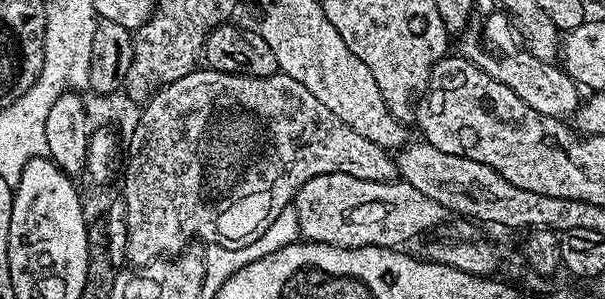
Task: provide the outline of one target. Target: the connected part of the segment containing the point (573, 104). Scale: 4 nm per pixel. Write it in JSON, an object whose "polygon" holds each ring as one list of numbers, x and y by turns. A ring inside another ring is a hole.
{"polygon":[[472,26,465,29,459,37,459,40,461,40,458,50,461,55,475,62,480,69,490,74,495,80,499,80,503,85,510,86,514,90,514,94,519,96,529,94,528,92,540,92,544,88,542,111,547,116,568,118,580,107,582,103,581,89,575,80,569,78,568,73,564,71,563,67,547,60,539,60,538,57,531,54,525,55,526,58,523,60,522,57,516,56,517,53,515,51,504,51,494,47,486,49,483,46,479,29,477,27,476,29,474,28]]}

